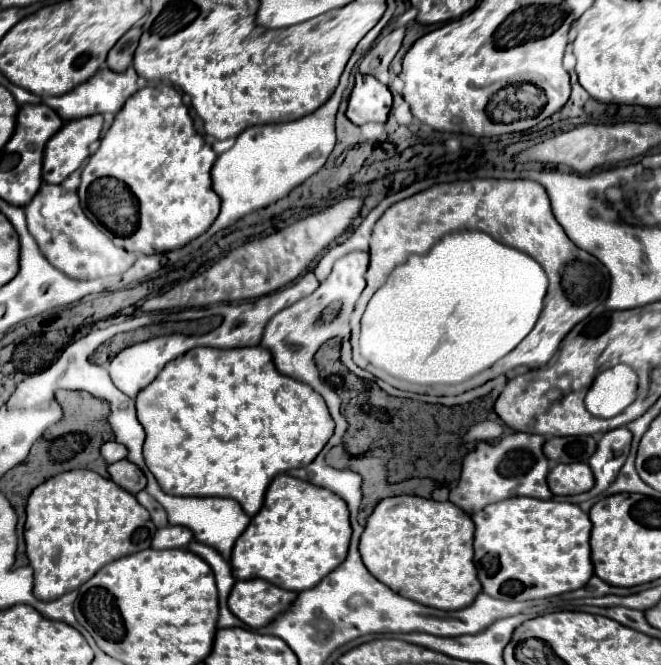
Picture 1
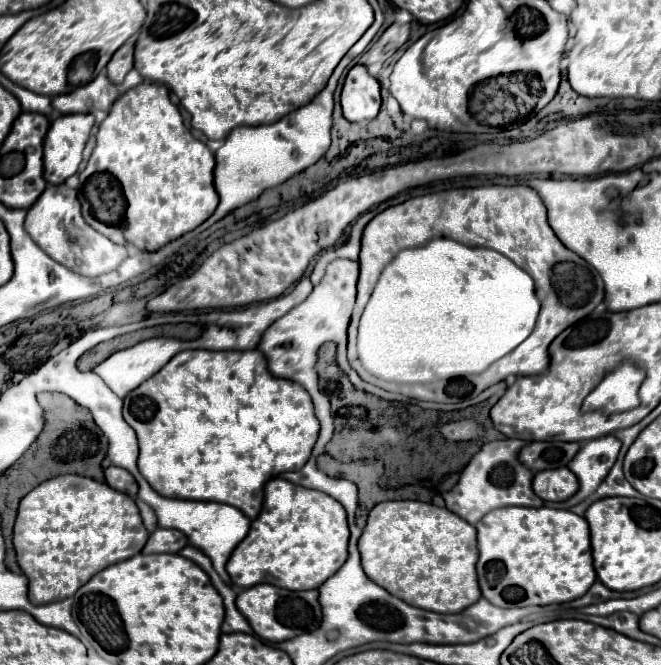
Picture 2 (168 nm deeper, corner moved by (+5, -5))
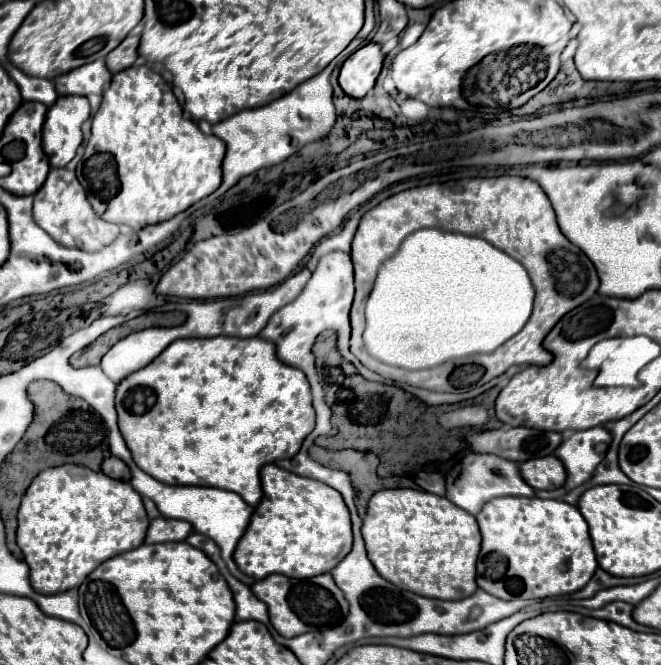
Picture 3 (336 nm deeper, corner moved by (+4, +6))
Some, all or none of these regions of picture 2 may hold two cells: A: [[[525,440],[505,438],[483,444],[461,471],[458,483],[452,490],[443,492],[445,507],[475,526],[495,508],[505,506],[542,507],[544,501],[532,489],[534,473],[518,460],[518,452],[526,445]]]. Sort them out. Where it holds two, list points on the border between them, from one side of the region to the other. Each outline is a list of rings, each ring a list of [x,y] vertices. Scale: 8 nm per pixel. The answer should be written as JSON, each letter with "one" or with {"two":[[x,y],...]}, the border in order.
{"A":"one"}

